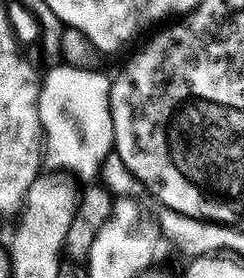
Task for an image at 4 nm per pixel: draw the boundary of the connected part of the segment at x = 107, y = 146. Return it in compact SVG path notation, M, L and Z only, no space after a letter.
M57 64L44 73L38 94L38 118L41 162L46 171L63 169L72 177L91 182L100 175L104 158L114 149L111 80L99 71Z

